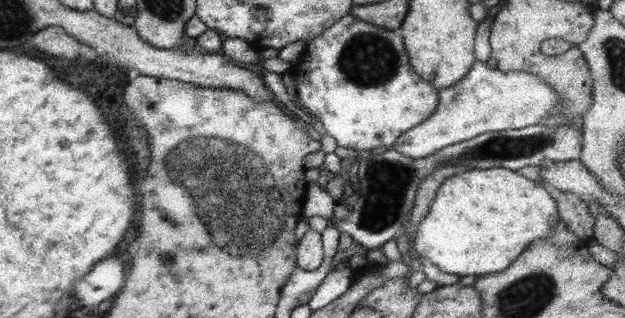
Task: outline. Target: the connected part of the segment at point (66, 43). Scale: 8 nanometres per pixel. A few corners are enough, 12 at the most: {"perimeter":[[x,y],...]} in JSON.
{"perimeter":[[60,26],[35,33],[40,51],[76,59],[81,43]]}

